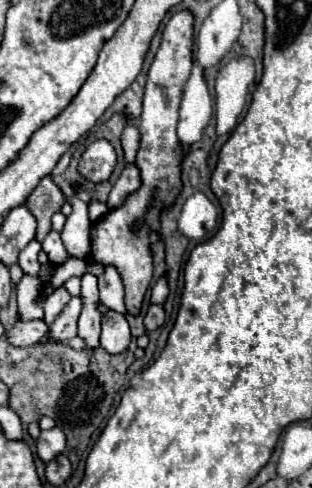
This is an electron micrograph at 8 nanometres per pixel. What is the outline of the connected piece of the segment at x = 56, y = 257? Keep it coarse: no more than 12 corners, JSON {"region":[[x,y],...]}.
{"region":[[60,232],[44,238],[42,250],[50,262],[64,264],[70,252],[64,248]]}

